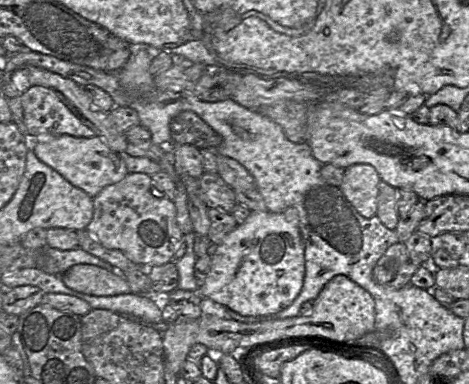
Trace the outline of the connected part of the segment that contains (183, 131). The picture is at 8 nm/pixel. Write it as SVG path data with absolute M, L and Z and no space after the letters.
M185 110L178 113L170 123L173 143L190 144L198 149L217 148L223 141L196 113Z

